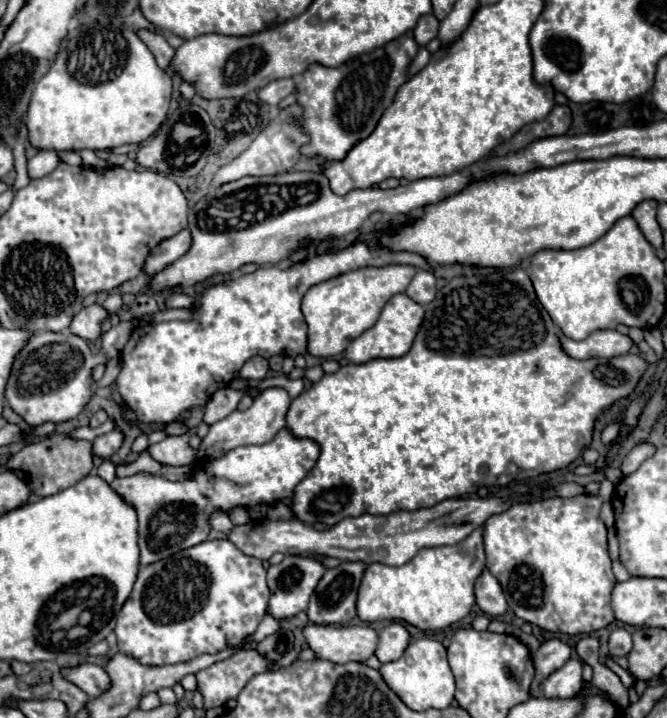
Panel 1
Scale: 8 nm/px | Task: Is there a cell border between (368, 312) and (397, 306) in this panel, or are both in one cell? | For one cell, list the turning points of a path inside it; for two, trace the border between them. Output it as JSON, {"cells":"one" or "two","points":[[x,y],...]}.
{"cells":"two","points":[[342,356],[349,342],[360,337],[364,331],[367,331],[376,324],[384,305],[394,295],[405,293]]}

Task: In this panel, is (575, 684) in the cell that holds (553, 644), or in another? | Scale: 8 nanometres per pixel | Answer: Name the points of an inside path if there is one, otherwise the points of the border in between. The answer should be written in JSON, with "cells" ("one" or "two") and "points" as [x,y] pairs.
{"cells":"two","points":[[542,695],[541,686],[544,684],[544,681],[554,671],[563,667],[564,663],[571,659],[573,654]]}

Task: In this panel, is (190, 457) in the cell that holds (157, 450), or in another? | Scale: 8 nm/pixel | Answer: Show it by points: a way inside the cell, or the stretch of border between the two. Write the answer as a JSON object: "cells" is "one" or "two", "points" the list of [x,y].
{"cells":"one","points":[[165,459]]}

